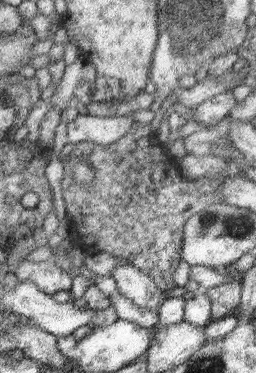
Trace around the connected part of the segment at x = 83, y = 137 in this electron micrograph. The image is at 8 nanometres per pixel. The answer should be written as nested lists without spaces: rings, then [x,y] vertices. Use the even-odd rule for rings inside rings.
[[[79,114],[67,124],[67,144],[90,142],[107,146],[119,141],[133,127],[134,117],[97,117]]]

